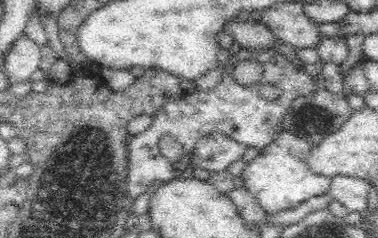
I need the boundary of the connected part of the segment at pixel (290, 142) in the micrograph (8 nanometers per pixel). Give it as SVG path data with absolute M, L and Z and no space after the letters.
M282 131L262 151L242 168L243 186L260 203L268 217L296 208L309 198L329 192L331 179L310 172L307 158L313 146L303 138Z

